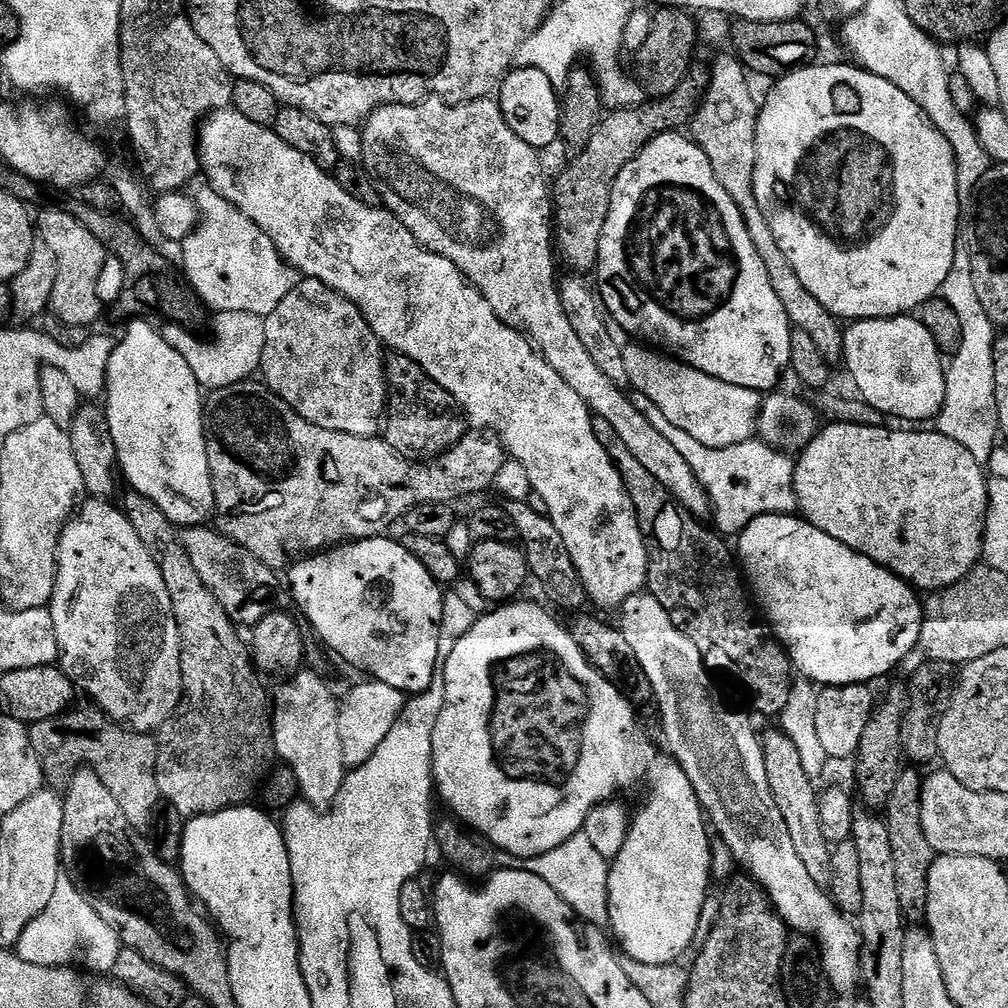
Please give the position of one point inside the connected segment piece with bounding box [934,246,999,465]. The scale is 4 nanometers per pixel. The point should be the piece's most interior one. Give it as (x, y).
(969, 416)

